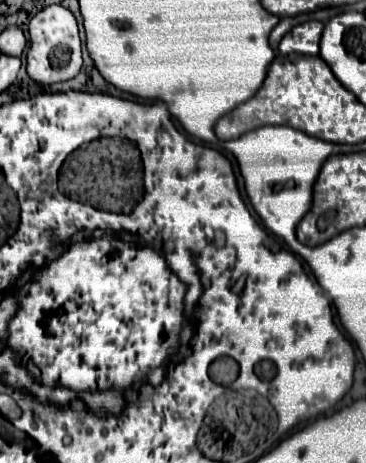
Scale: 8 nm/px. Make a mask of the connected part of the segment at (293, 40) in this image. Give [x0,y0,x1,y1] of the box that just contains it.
[279,20,323,56]

